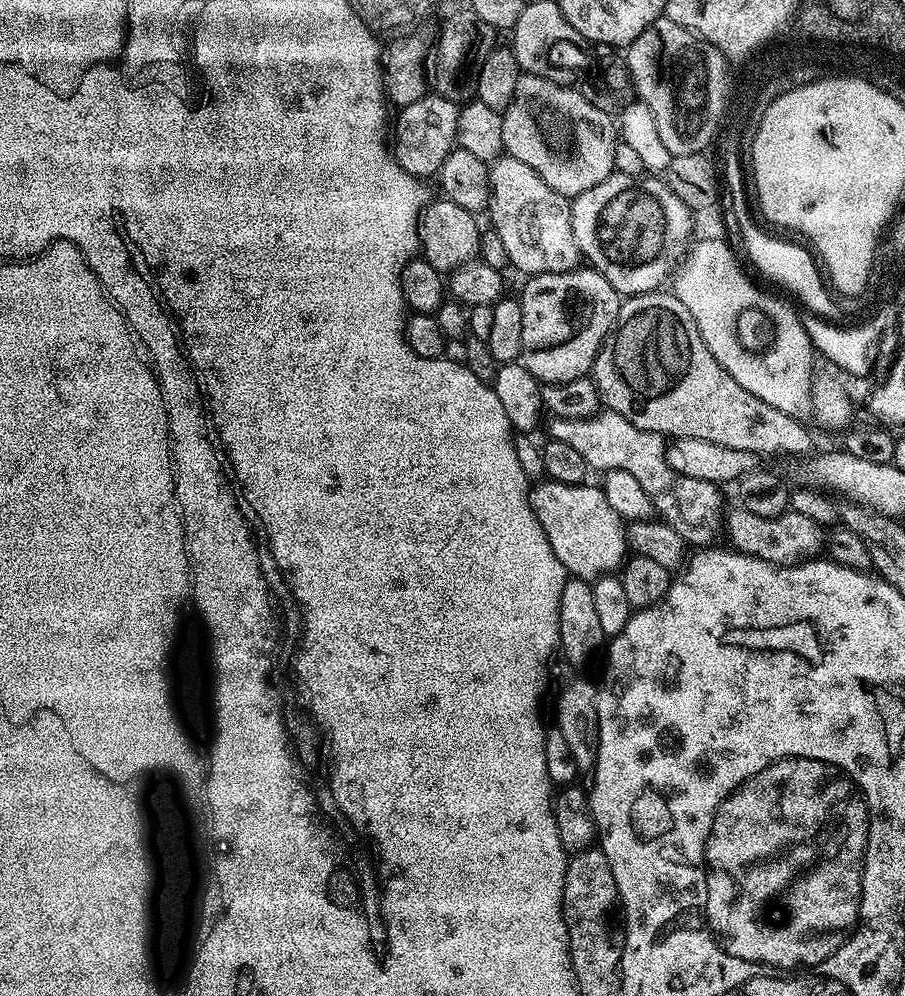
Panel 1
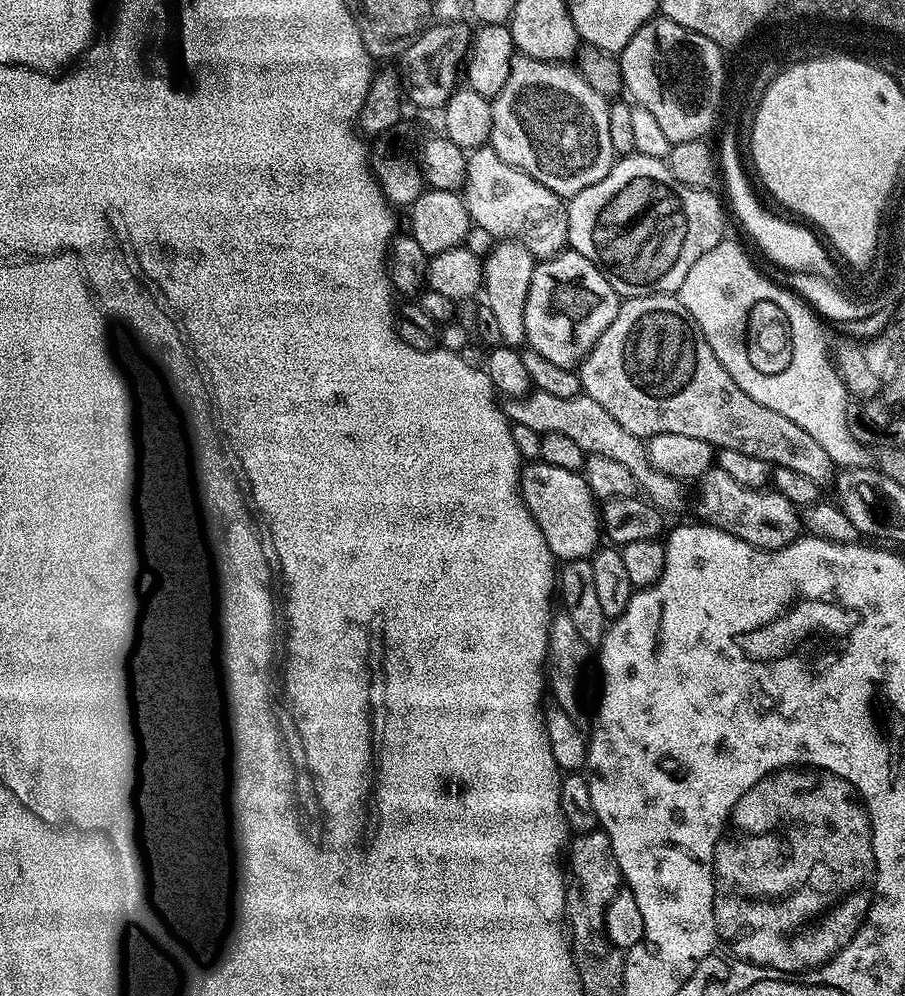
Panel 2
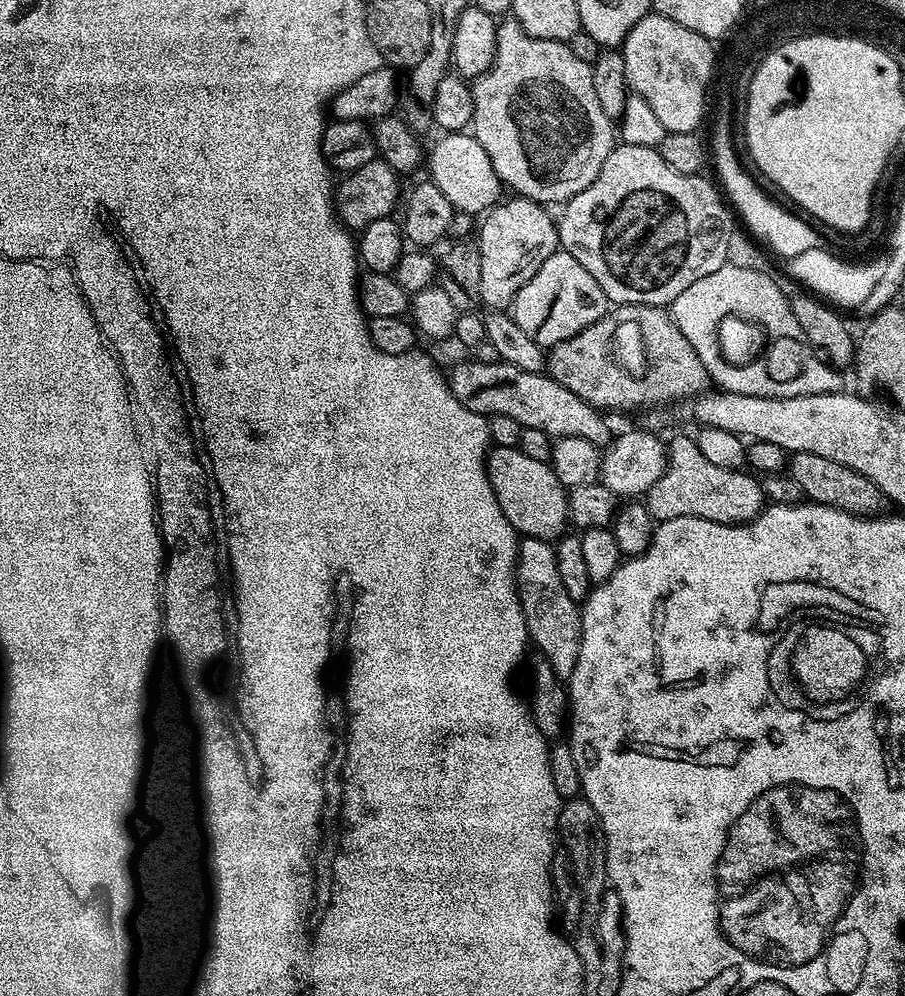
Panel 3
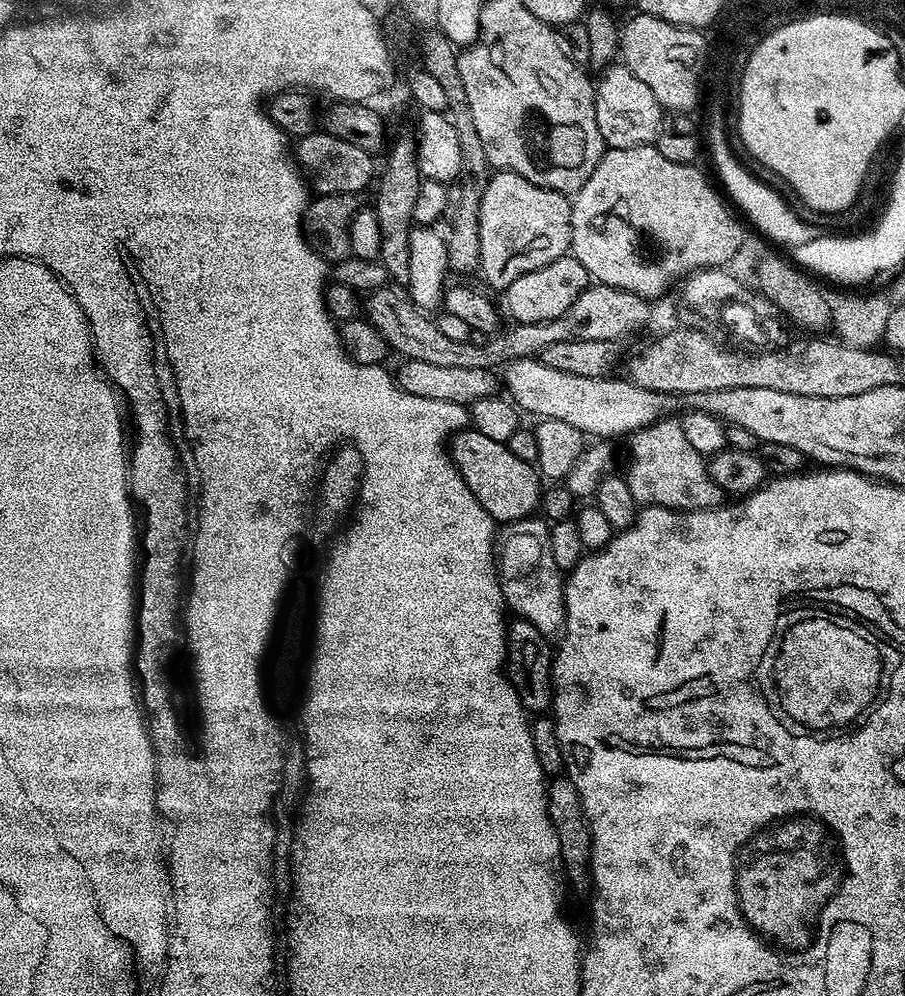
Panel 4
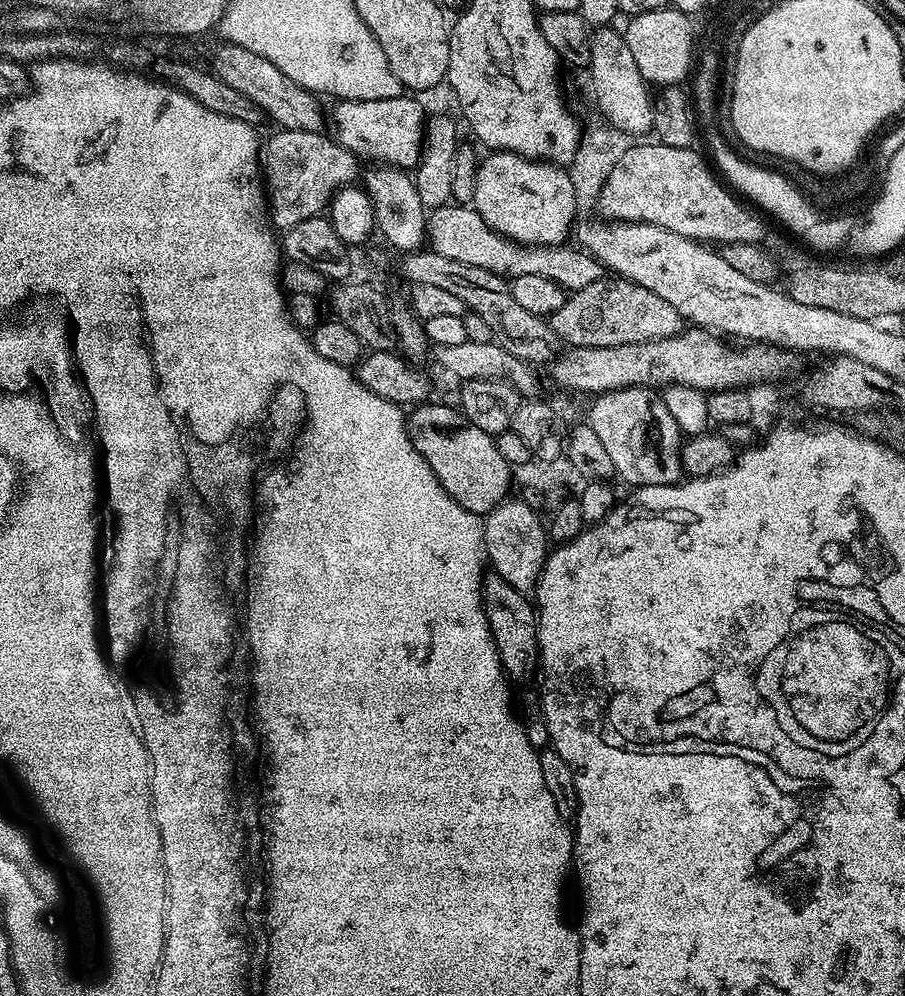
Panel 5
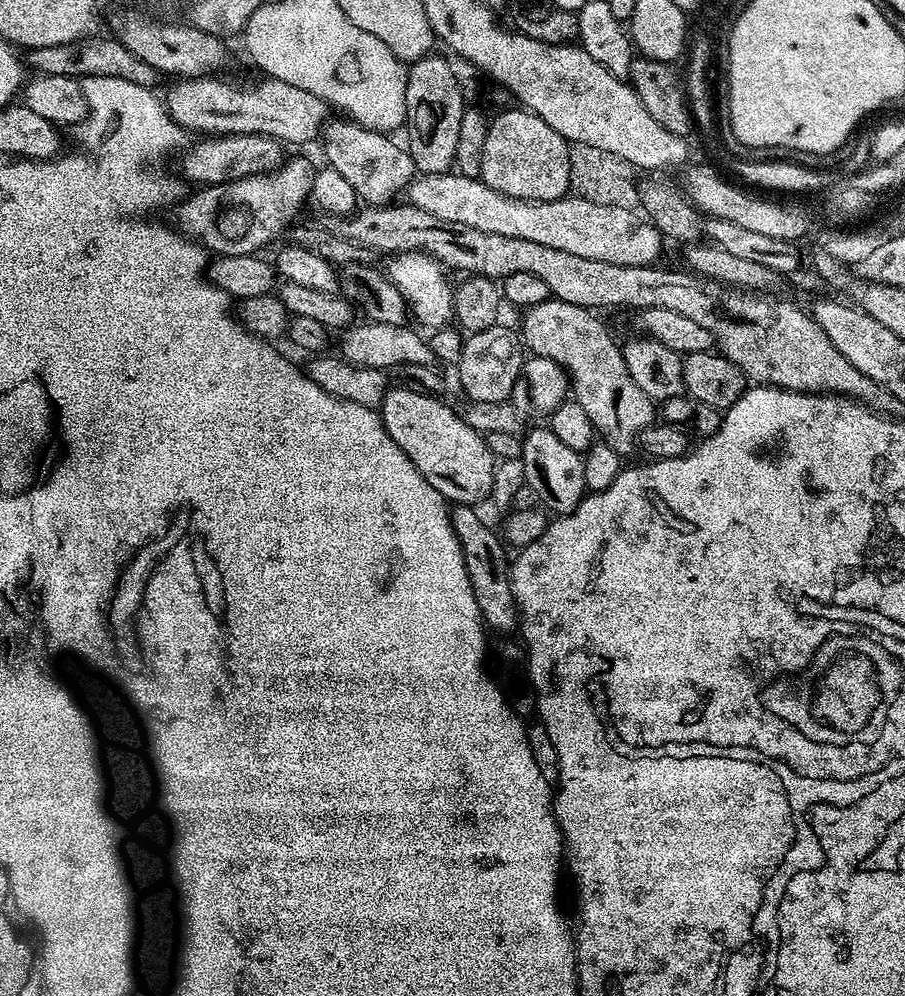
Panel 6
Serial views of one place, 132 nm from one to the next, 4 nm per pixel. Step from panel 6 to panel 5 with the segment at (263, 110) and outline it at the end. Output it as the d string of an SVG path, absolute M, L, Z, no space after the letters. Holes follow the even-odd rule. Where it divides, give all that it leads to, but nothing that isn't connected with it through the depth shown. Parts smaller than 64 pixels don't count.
M401 94L394 98L378 98L377 100L341 100L330 108L330 128L334 138L343 148L369 156L372 162L384 166L415 169L420 163L426 131L426 115L420 104L411 95Z

